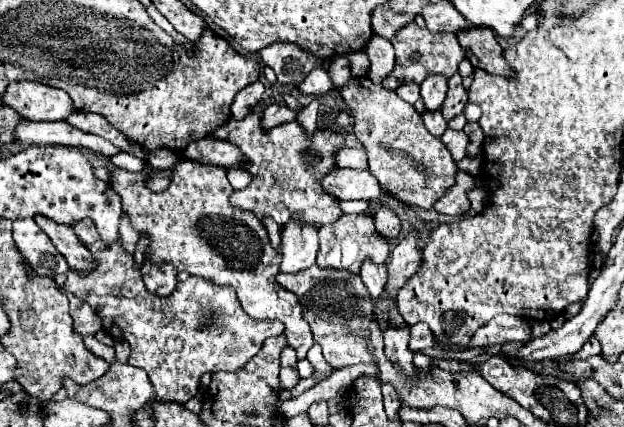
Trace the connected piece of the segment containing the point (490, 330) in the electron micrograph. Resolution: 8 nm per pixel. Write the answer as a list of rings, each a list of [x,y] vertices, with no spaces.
[[[501,314],[477,330],[477,334],[471,338],[469,348],[503,344],[503,342],[511,342],[511,340],[519,340],[523,344],[532,340],[531,325],[525,320],[515,318],[515,316]]]

